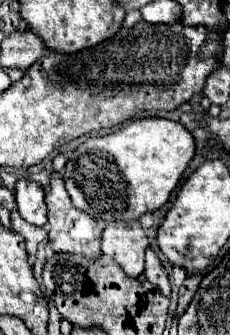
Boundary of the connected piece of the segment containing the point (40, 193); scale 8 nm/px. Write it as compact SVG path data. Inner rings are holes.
M31 179L17 181L17 209L21 217L31 225L45 225L47 223L47 205L45 205L45 189L41 183Z

